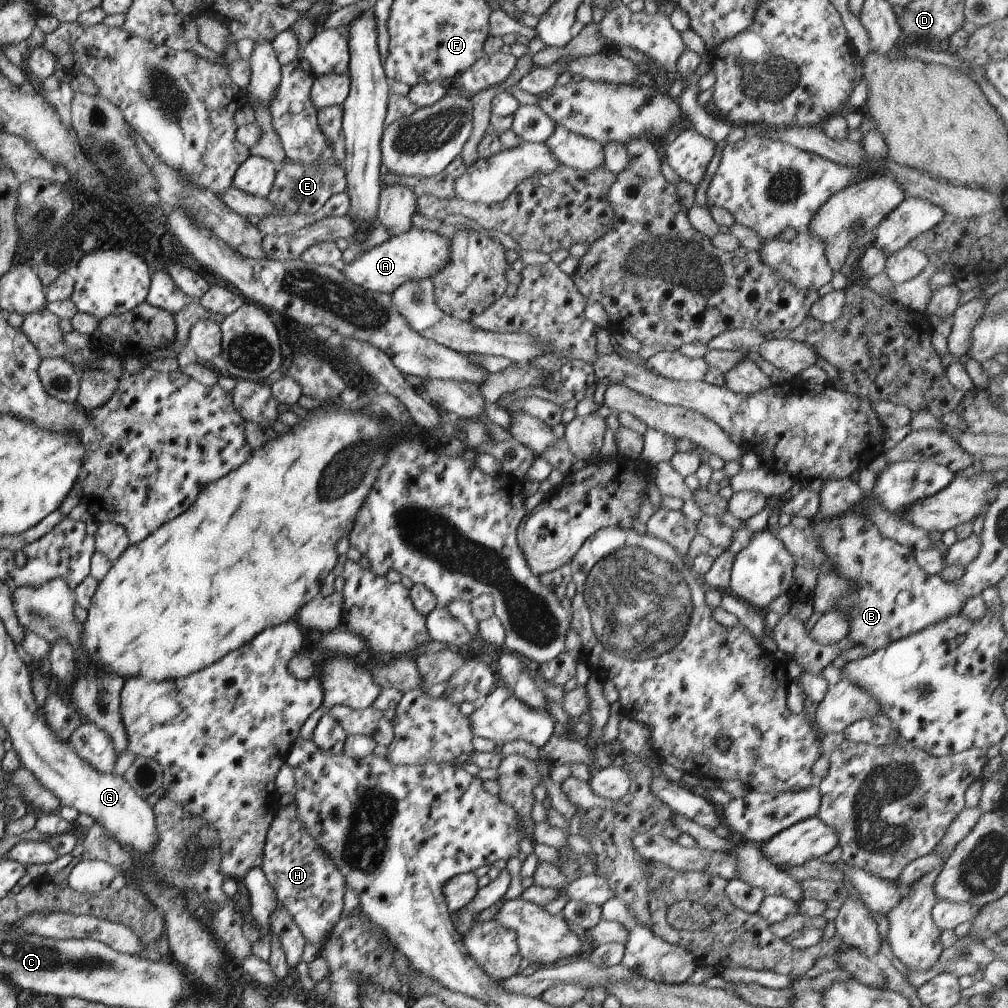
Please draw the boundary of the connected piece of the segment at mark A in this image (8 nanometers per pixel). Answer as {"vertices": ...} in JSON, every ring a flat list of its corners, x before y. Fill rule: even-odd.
{"vertices":[[411,226,406,232,391,235,382,244,364,251,341,268,341,275,354,286,370,292,389,295,407,280,431,278,441,271,448,260,449,239]]}

